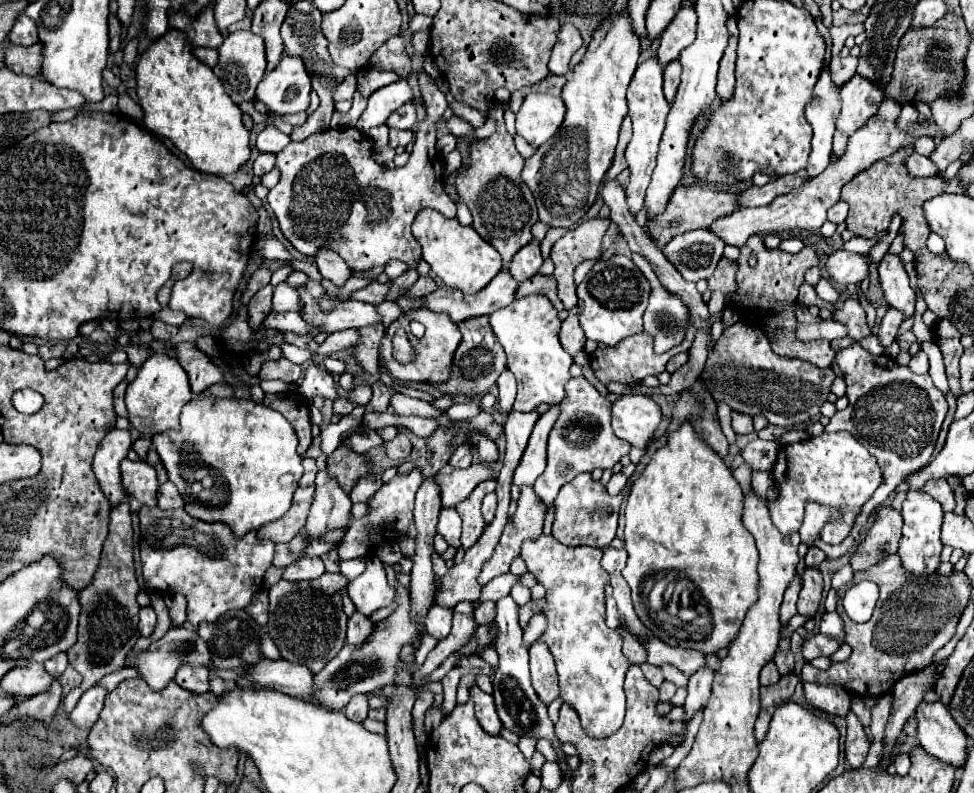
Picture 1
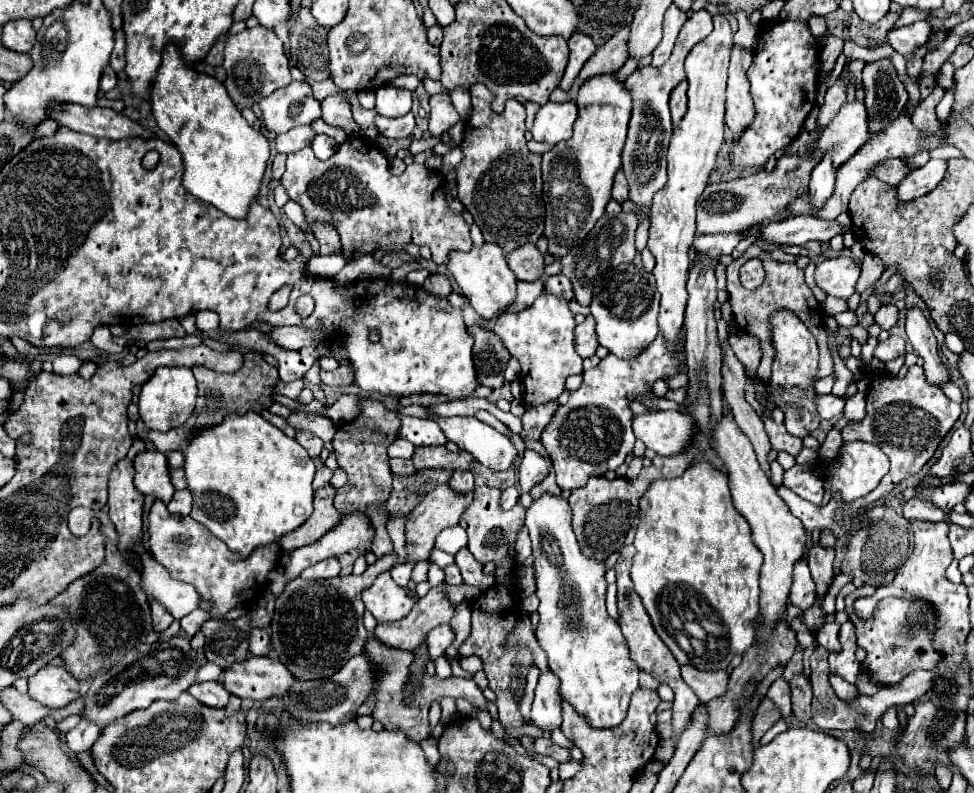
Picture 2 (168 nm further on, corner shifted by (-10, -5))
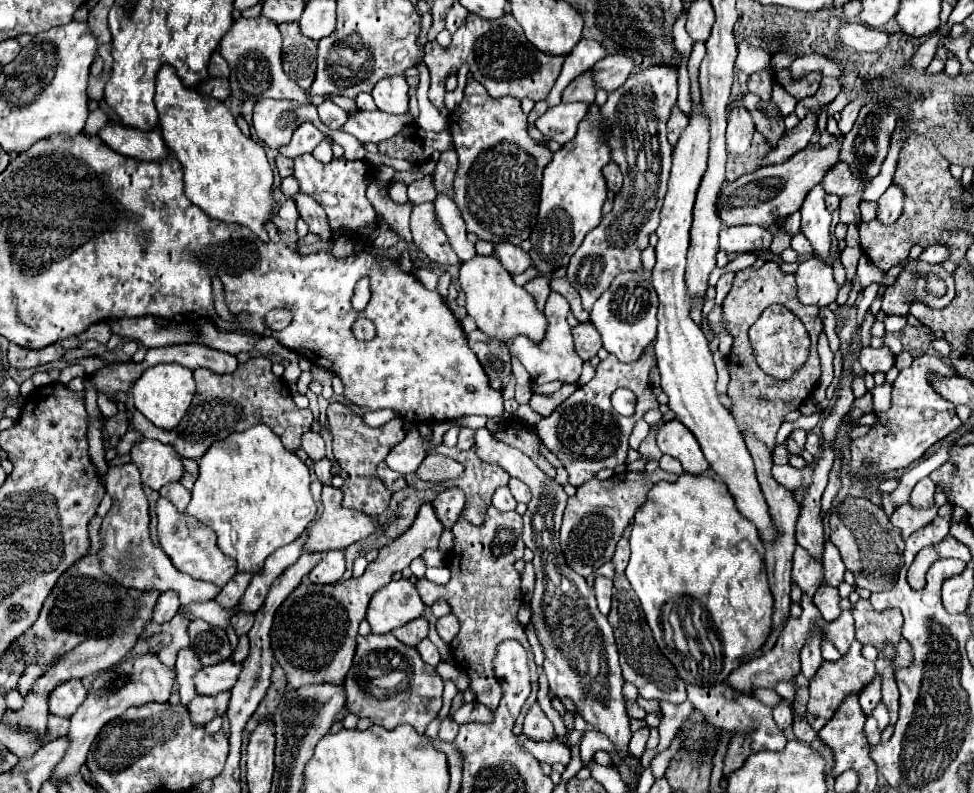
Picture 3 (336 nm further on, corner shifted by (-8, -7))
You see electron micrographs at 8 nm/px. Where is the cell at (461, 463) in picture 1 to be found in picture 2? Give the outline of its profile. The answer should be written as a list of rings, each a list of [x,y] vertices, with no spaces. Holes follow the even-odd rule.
[[[454,471],[454,475],[448,481],[450,487],[454,487],[456,491],[468,493],[474,487],[474,473],[472,471]]]

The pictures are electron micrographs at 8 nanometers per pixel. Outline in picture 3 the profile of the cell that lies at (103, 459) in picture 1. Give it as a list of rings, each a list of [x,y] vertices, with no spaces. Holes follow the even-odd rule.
[[[126,463],[120,467],[112,467],[106,473],[106,491],[112,497],[112,507],[102,519],[100,537],[102,547],[98,551],[100,567],[106,575],[110,575],[116,583],[128,587],[128,589],[174,589],[180,595],[182,605],[190,603],[204,603],[214,601],[220,593],[220,587],[204,581],[196,581],[188,577],[186,573],[180,573],[174,563],[166,557],[162,549],[158,549],[150,541],[150,513],[148,513],[148,501],[142,491],[140,473],[134,463]]]

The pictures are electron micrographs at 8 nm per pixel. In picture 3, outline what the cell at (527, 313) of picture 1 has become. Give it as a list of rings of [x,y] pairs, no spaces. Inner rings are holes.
[[[550,293],[548,301],[546,301],[546,309],[544,309],[544,315],[548,319],[548,331],[546,331],[546,337],[540,345],[532,345],[528,341],[528,337],[516,337],[512,341],[512,347],[510,347],[510,355],[516,357],[524,369],[530,373],[532,381],[536,385],[542,385],[542,383],[550,383],[550,381],[562,381],[562,383],[572,383],[580,377],[582,373],[582,359],[578,357],[578,353],[574,351],[574,343],[572,343],[572,333],[570,333],[570,325],[566,321],[566,315],[570,311],[570,305],[568,301],[560,295],[560,293]]]

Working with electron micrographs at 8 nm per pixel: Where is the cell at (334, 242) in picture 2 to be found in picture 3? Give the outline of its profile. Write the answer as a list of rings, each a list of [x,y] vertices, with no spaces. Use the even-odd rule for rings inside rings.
[[[298,191],[294,197],[294,203],[296,203],[296,209],[300,213],[300,217],[308,223],[310,231],[316,233],[322,241],[328,241],[330,239],[330,227],[328,227],[328,219],[326,219],[326,213],[324,209],[316,203],[314,197]]]

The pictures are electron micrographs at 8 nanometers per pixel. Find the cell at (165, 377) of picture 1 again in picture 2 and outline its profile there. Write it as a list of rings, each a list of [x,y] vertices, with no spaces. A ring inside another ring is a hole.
[[[158,367],[154,375],[142,385],[138,401],[144,425],[160,433],[184,425],[186,419],[192,415],[194,405],[196,405],[196,379],[192,375],[192,369],[188,367]]]

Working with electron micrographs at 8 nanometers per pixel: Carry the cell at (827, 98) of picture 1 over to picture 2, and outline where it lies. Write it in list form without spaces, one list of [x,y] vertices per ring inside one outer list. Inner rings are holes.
[[[824,153],[820,163],[810,173],[808,193],[810,193],[810,199],[812,199],[814,207],[822,207],[822,203],[832,195],[834,181],[836,181],[836,169],[832,165],[832,155]]]

